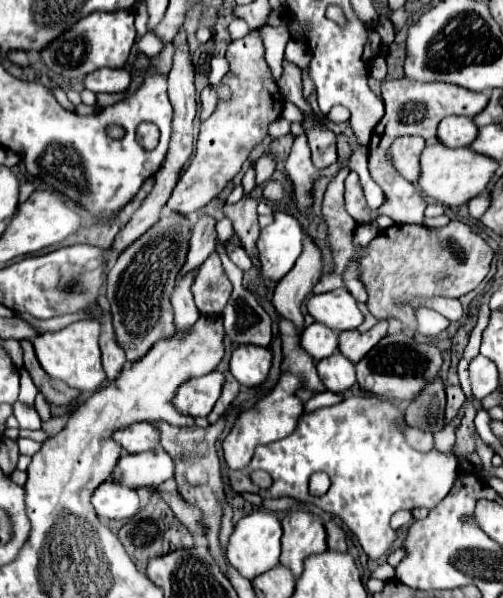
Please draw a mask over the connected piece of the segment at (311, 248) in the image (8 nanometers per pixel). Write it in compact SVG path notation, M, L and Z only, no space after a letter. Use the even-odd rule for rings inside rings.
M304 230L304 250L296 260L296 266L290 270L290 274L274 288L274 302L272 302L272 306L282 316L290 318L296 324L298 332L302 332L304 328L300 302L304 302L312 294L314 284L322 278L322 268L324 268L322 250Z

